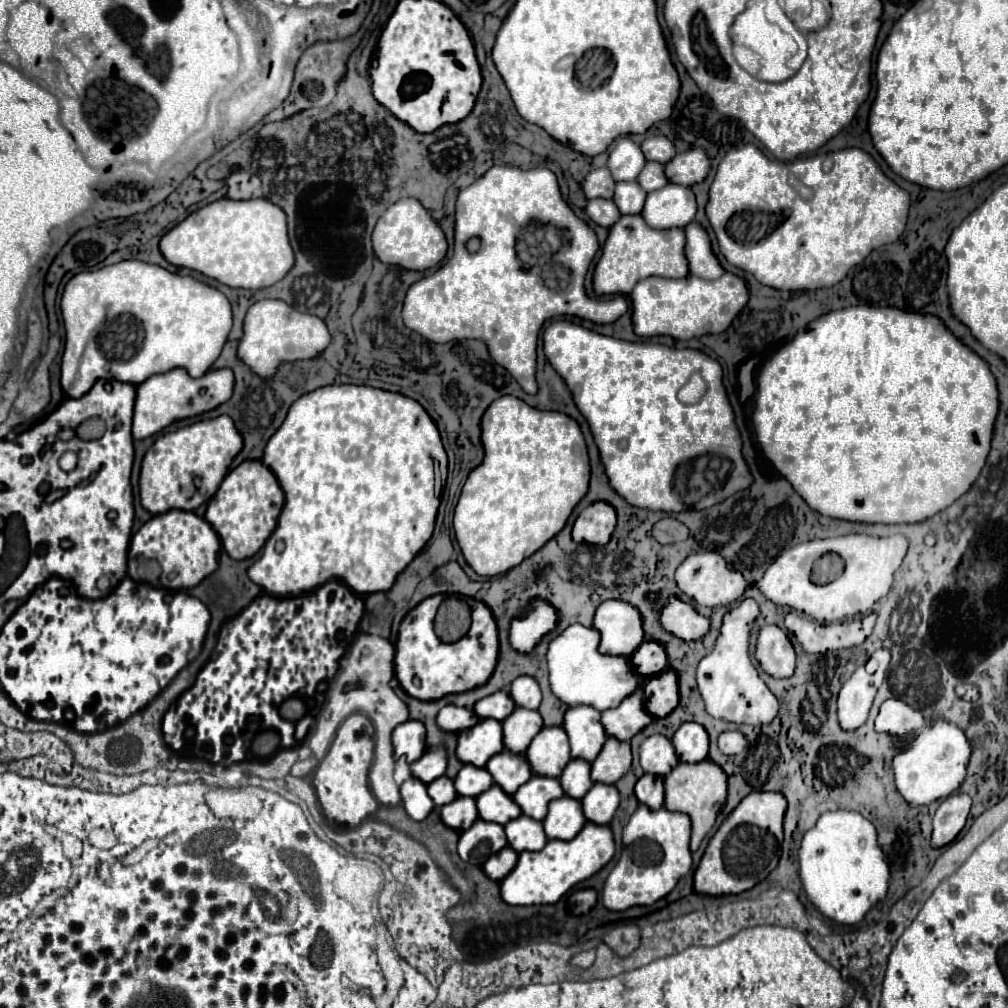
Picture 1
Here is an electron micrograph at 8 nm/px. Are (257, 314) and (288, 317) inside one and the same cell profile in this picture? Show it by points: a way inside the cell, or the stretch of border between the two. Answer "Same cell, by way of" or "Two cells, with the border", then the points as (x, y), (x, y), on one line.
Same cell, by way of (273, 319)

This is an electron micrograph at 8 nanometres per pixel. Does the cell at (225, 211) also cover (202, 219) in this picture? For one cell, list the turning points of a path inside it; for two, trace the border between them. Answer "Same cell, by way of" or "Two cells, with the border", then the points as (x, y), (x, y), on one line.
Same cell, by way of (213, 213)

